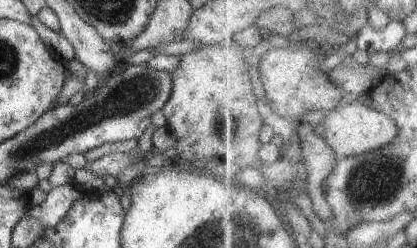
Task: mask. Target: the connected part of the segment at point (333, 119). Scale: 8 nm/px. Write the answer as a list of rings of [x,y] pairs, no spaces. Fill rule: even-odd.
[[[354,101],[352,104],[343,104],[326,115],[327,117],[322,118],[320,125],[323,136],[328,139],[341,158],[377,152],[378,149],[396,142],[400,134],[398,123],[392,117],[362,102]]]

